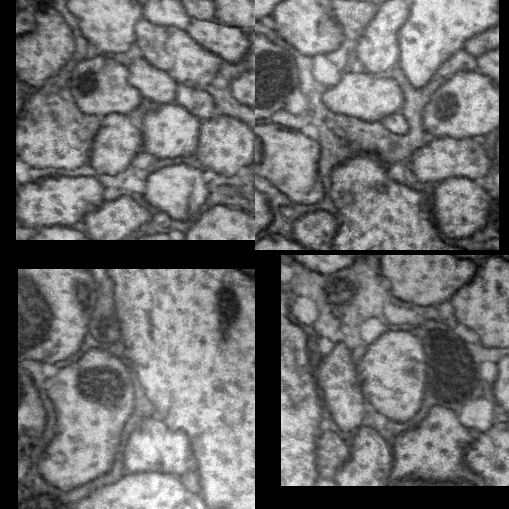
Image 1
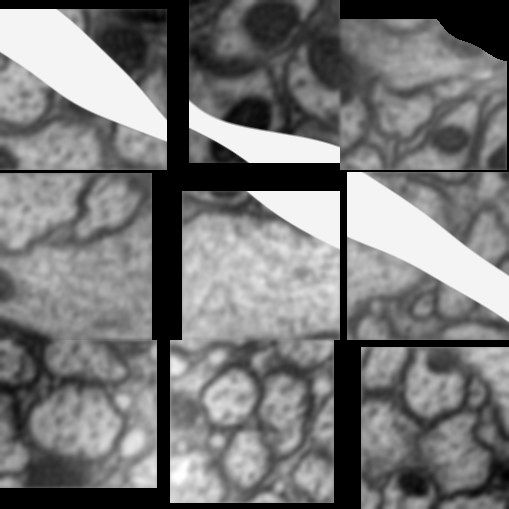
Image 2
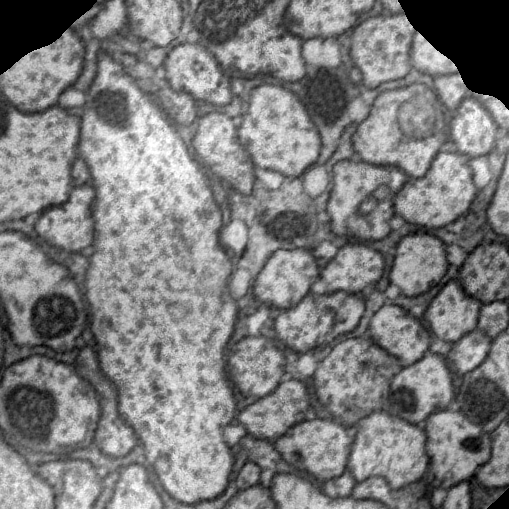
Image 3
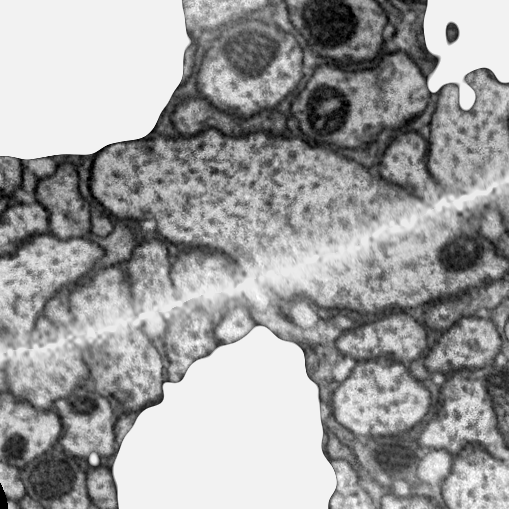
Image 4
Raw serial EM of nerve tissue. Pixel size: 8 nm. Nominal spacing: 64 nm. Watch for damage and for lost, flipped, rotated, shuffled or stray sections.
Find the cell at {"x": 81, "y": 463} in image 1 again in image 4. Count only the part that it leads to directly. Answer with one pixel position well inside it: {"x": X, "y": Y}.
{"x": 348, "y": 109}

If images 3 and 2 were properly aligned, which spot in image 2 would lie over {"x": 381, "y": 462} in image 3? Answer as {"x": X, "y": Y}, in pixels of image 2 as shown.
{"x": 462, "y": 446}

